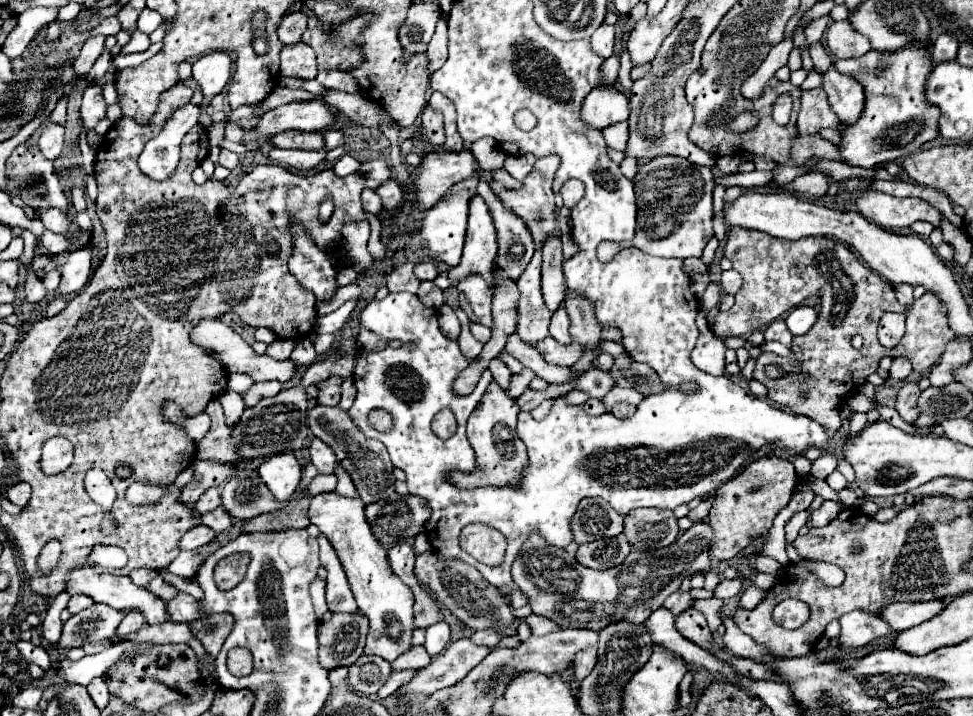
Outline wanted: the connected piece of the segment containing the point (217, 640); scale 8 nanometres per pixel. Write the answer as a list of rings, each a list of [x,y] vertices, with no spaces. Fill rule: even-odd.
[[[210,614],[206,618],[198,618],[190,624],[192,634],[202,642],[202,646],[206,648],[206,652],[216,658],[226,636],[232,630],[232,616],[230,614]]]

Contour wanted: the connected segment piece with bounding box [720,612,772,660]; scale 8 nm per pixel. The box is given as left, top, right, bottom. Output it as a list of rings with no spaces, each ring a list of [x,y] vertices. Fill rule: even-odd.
[[[720,612],[722,624],[726,626],[726,634],[724,634],[724,646],[740,658],[752,658],[752,660],[762,660],[762,658],[772,658],[764,646],[756,644],[750,636],[746,636],[742,630],[738,630],[738,626],[732,622],[732,618],[724,612]]]

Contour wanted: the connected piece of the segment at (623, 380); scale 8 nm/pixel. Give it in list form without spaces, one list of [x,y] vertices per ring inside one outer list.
[[[626,352],[614,358],[614,366],[608,370],[608,374],[614,378],[616,386],[634,388],[644,396],[656,394],[662,390],[662,382],[658,374],[648,364],[636,362]]]

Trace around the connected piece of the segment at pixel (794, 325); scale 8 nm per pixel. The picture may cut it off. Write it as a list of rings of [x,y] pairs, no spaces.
[[[798,306],[788,314],[786,324],[794,336],[800,336],[800,334],[806,334],[816,324],[816,318],[818,318],[818,314],[814,308]]]

